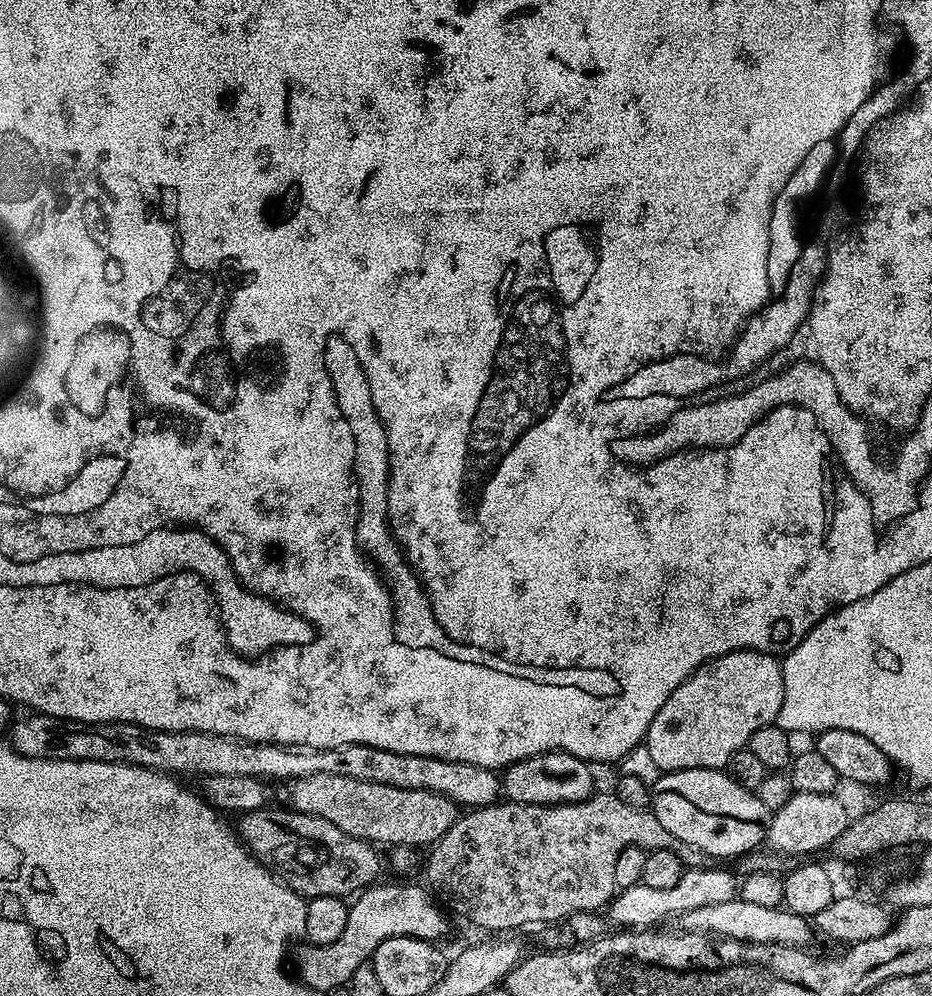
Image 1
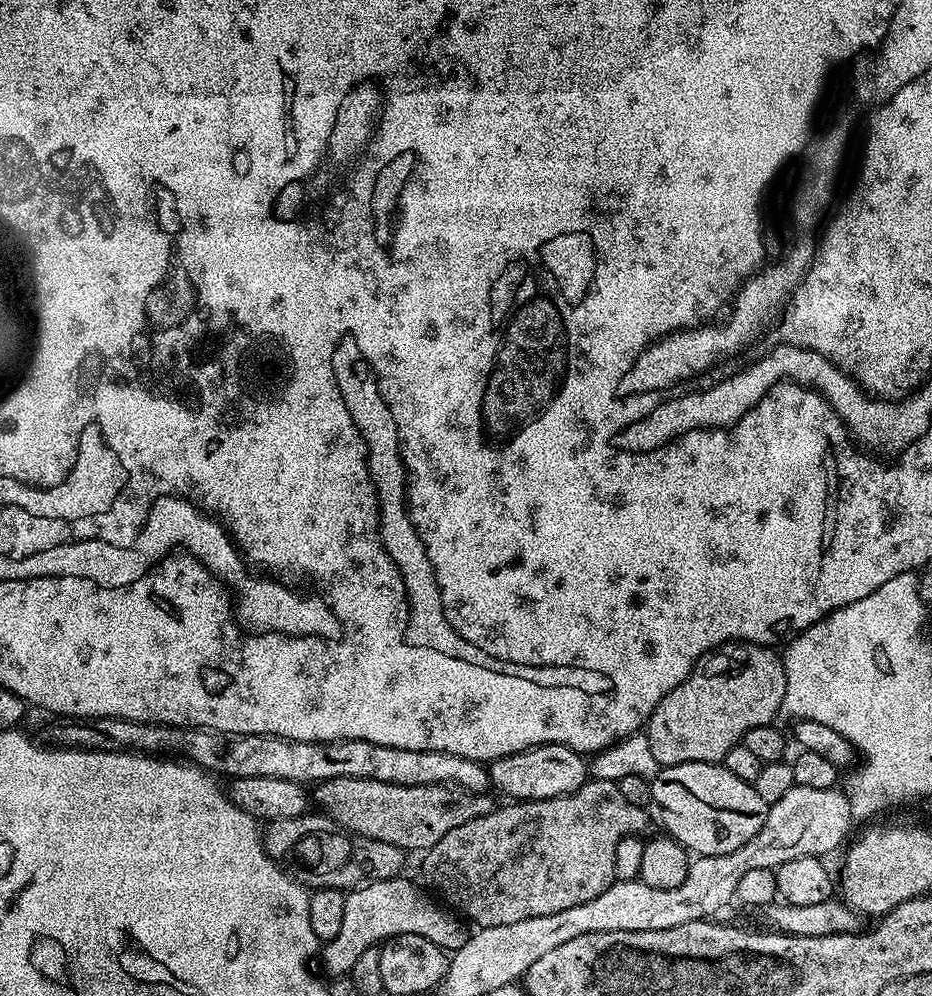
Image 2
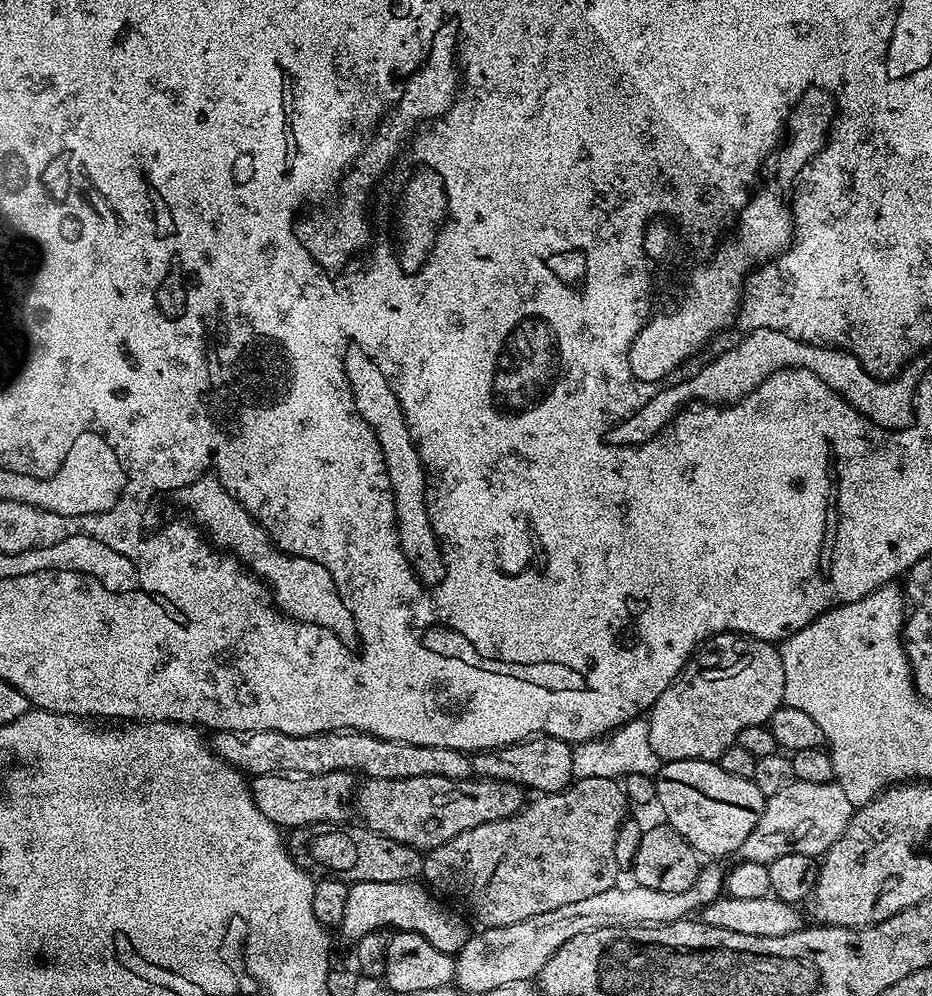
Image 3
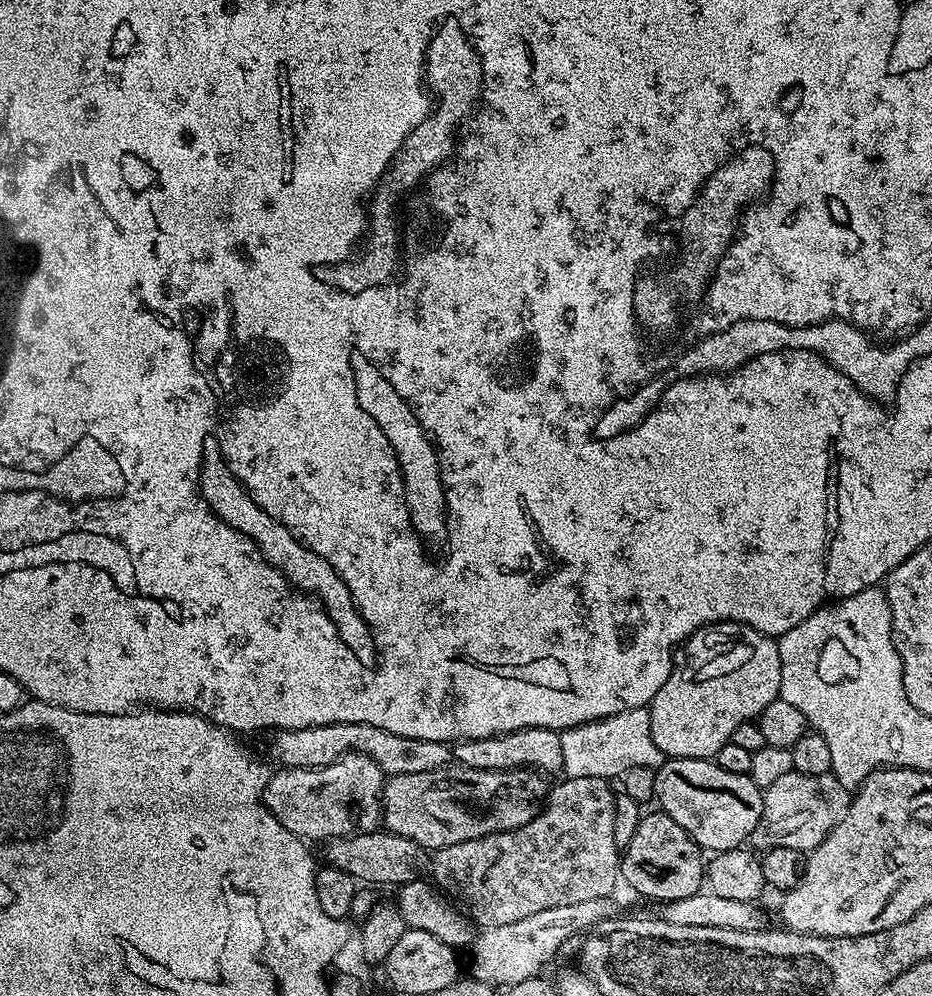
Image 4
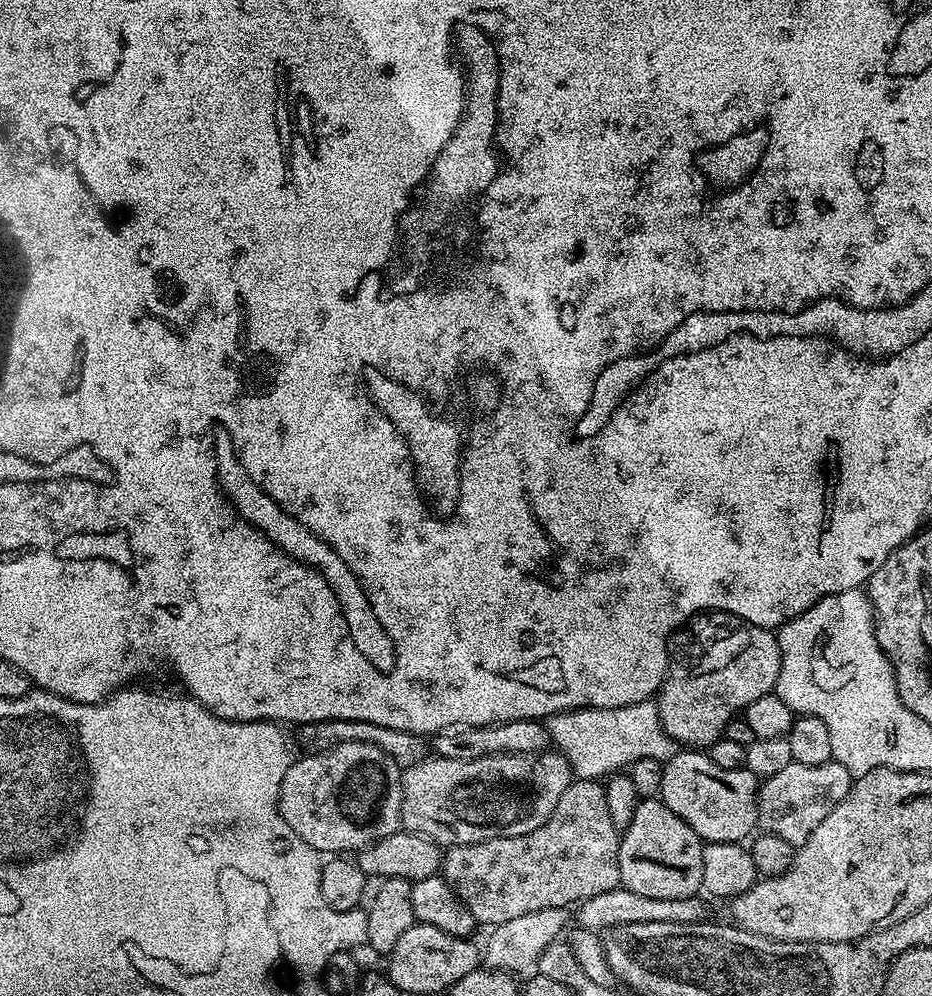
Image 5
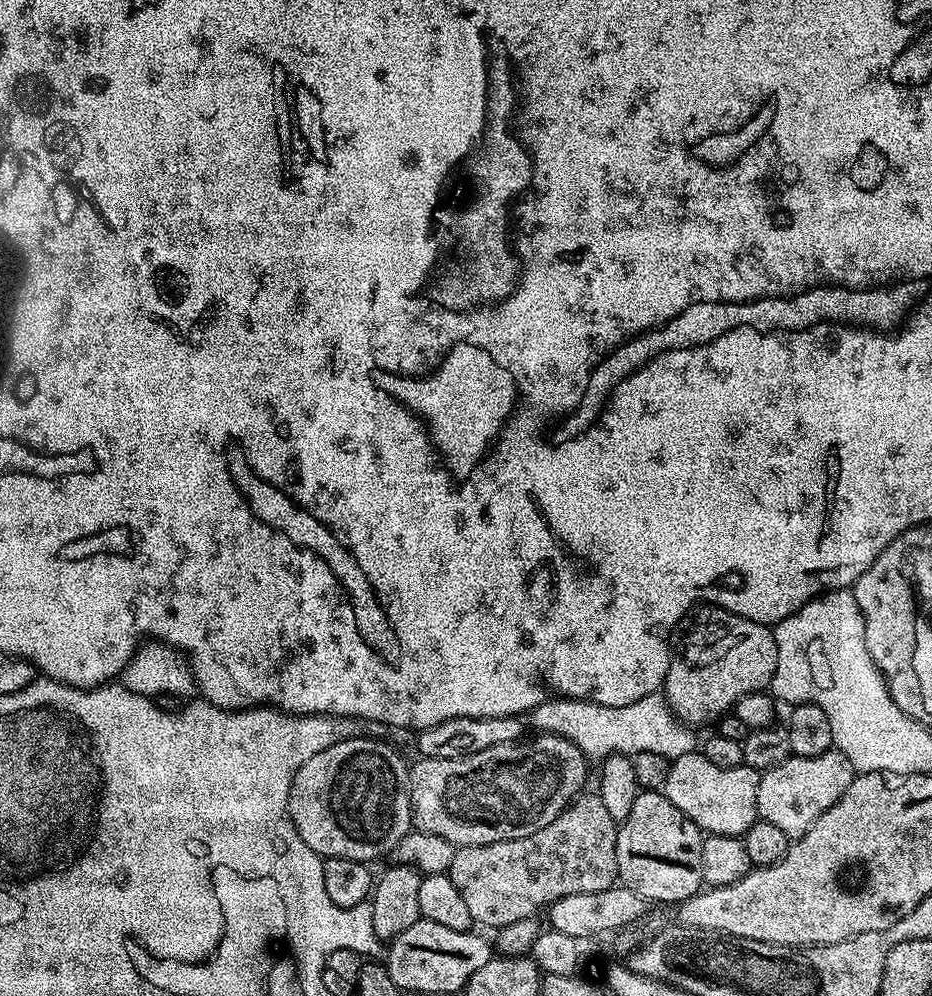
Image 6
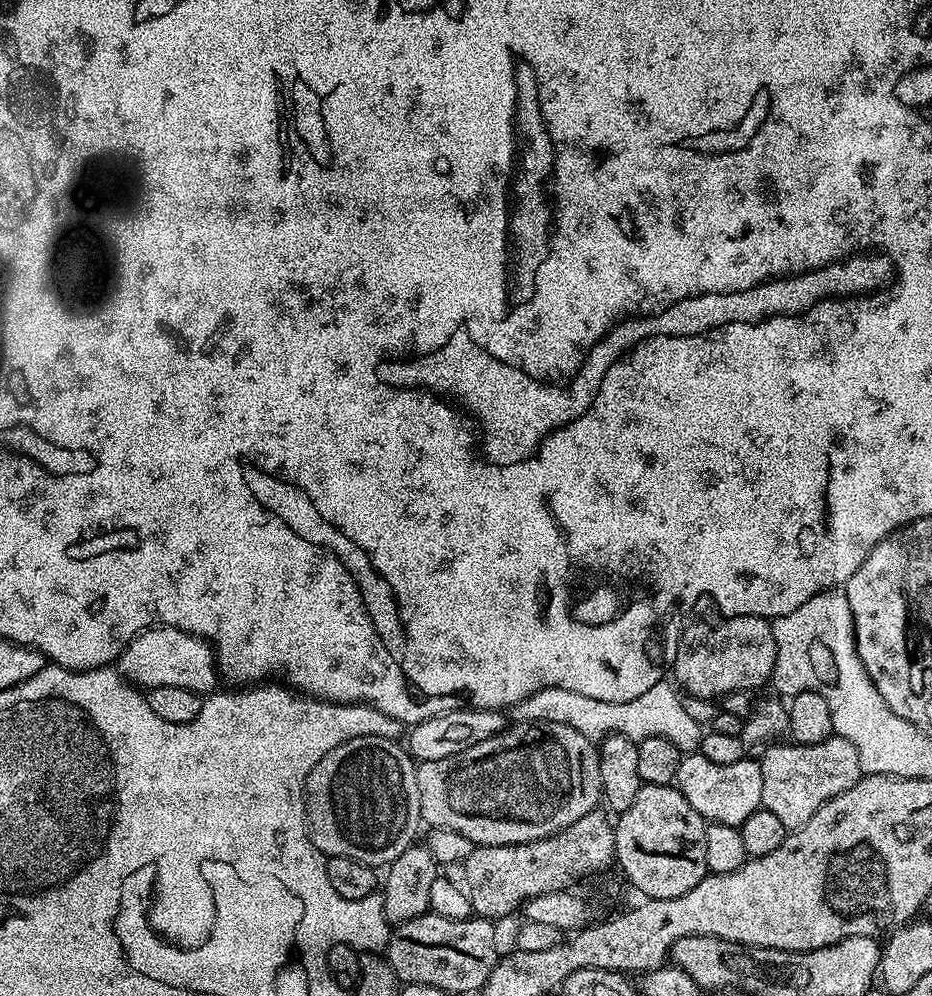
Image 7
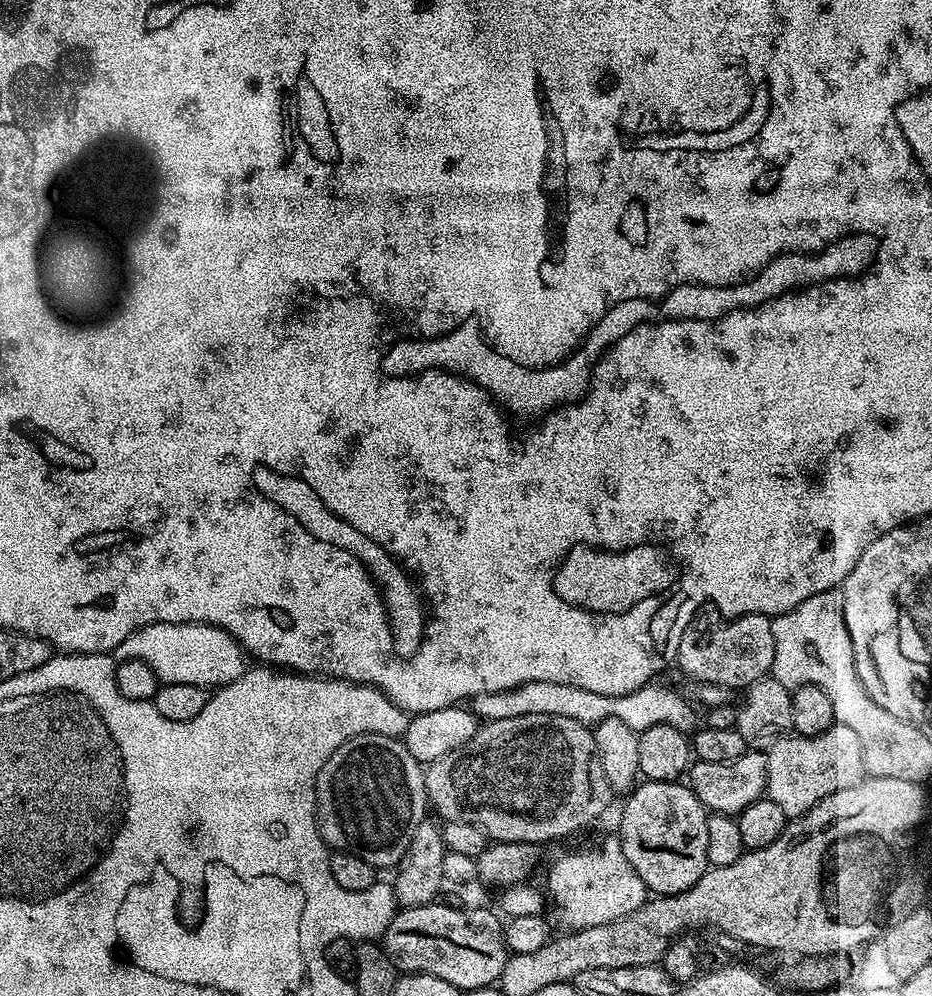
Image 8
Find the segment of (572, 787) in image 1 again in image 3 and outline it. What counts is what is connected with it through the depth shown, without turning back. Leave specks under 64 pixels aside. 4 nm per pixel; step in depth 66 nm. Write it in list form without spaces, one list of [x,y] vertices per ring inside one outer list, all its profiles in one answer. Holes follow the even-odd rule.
[[[533,736],[526,740],[519,740],[516,744],[507,744],[501,748],[489,748],[487,752],[477,752],[471,757],[472,771],[477,777],[486,780],[505,780],[516,784],[525,790],[531,790],[536,794],[547,794],[549,792],[560,792],[572,783],[572,754],[573,745],[565,740],[559,740],[553,736]]]

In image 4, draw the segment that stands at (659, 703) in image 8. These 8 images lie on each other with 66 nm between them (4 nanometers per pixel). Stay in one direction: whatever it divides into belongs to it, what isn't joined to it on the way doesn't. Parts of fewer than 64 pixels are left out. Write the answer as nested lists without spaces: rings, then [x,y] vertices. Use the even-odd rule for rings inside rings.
[[[647,708],[626,710],[589,724],[566,728],[560,733],[560,741],[564,763],[562,772],[567,778],[602,778],[612,782],[620,777],[624,768],[646,766],[657,769],[666,759],[658,746],[654,746]]]

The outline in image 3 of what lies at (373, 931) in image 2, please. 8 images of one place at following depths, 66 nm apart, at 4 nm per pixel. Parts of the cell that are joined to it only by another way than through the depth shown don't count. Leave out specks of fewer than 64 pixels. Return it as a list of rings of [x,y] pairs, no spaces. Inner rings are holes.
[[[416,880],[354,883],[348,887],[345,913],[342,914],[339,931],[349,942],[386,929],[418,933],[442,953],[455,956],[472,935],[471,923],[466,916],[464,918],[456,914],[446,904],[449,903],[439,900],[427,885]]]

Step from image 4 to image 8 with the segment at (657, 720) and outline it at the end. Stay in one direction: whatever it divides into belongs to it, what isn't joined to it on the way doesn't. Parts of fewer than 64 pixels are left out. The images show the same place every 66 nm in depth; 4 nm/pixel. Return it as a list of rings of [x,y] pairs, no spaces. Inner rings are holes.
[[[711,615],[706,617],[705,620],[693,618],[686,626],[686,630],[680,639],[676,664],[689,676],[689,681],[710,682],[718,686],[730,686],[735,690],[743,690],[758,678],[769,675],[774,662],[772,620],[766,616],[733,616],[723,620],[719,615]]]

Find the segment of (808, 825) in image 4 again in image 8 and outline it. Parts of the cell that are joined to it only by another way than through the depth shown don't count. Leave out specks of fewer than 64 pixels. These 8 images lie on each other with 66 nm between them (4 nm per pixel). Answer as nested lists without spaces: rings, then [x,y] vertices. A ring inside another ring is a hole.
[[[835,723],[830,730],[817,736],[797,736],[789,734],[781,736],[767,749],[768,765],[766,766],[766,796],[789,818],[805,816],[822,798],[834,794],[838,790],[846,790],[858,781],[865,779],[864,759],[862,758],[862,741],[847,726]]]

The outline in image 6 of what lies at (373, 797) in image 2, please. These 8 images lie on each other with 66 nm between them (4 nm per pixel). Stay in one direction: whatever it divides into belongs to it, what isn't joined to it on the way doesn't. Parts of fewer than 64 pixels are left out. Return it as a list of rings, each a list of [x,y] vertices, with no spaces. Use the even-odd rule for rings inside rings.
[[[553,732],[532,734],[532,737],[530,736],[498,746],[486,746],[486,750],[478,750],[478,754],[470,754],[469,756],[455,756],[454,758],[430,758],[425,756],[417,759],[417,764],[413,763],[408,770],[410,790],[412,791],[412,819],[415,827],[421,832],[438,834],[440,838],[446,838],[451,844],[469,848],[470,846],[482,846],[490,842],[506,842],[510,838],[526,838],[530,834],[536,833],[537,830],[542,830],[542,826],[550,826],[550,822],[554,822],[554,818],[558,818],[558,814],[562,814],[562,810],[568,807],[577,796],[581,795],[583,788],[580,787],[583,786],[584,779],[588,776],[590,761],[574,742],[570,742],[562,736],[556,736]]]

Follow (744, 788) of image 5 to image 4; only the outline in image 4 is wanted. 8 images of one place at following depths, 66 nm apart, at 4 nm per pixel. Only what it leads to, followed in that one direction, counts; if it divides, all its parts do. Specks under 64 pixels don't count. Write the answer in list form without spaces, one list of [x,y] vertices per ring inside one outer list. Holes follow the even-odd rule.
[[[665,759],[656,769],[656,794],[654,797],[659,811],[664,812],[678,825],[686,830],[686,834],[701,850],[715,854],[725,852],[731,848],[739,848],[745,843],[748,835],[755,833],[760,826],[760,819],[764,813],[764,794],[761,788],[754,786],[748,775],[730,773],[712,760],[677,760]]]

